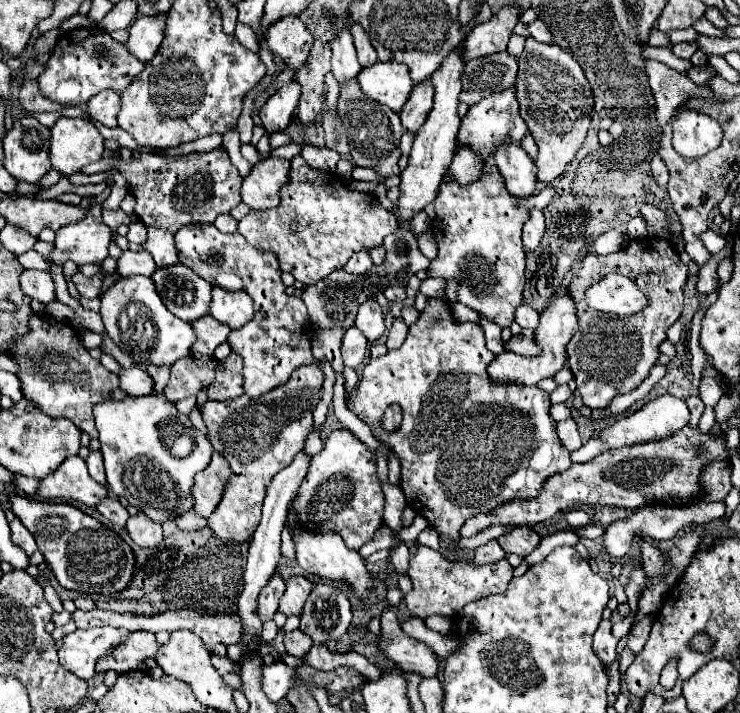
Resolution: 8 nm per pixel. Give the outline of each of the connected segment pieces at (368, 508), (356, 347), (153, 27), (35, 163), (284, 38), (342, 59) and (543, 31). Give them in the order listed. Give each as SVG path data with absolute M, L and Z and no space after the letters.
M347 428L333 430L323 450L311 460L309 472L299 488L293 508L299 520L317 532L337 532L345 544L359 550L383 524L383 490L377 478L375 454Z
M353 326L345 332L341 342L341 354L345 360L345 366L359 368L367 356L367 338Z
M159 14L159 16L139 16L127 28L129 38L127 38L125 46L127 46L127 50L137 60L149 62L155 56L161 40L163 40L165 20L167 20L167 14Z
M33 116L19 118L3 138L5 170L15 180L39 182L51 168L49 162L49 128Z
M285 16L265 30L265 42L275 56L283 58L285 64L299 68L307 60L313 38L299 16Z
M343 24L343 28L339 28L339 32L335 32L331 40L331 50L333 50L331 72L339 82L347 78L355 78L361 70L361 64L357 62L357 56L355 56L355 46L353 46L349 28L351 28L349 24Z
M537 19L530 24L526 24L526 27L536 41L541 43L550 43L552 41L553 35L542 20Z

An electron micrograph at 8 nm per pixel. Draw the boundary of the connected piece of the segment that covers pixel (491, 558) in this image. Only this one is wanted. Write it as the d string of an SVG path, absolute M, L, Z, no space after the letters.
M487 542L487 546L479 546L477 548L477 556L473 558L473 564L489 564L489 562L499 562L501 558L505 558L505 552L499 544L495 542Z

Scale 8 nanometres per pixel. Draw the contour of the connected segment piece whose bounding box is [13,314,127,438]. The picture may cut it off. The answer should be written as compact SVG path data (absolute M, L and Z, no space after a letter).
M31 314L29 332L17 336L15 340L23 340L23 344L15 348L13 358L19 366L17 378L21 382L23 398L31 400L31 404L35 404L47 416L67 418L79 430L87 432L91 438L97 438L91 408L103 400L123 400L127 396L119 388L119 376L89 356L79 334L69 322L55 320L49 314Z

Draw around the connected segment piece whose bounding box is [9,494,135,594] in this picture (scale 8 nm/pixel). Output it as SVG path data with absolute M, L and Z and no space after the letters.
M19 494L9 500L11 510L33 534L39 552L63 588L81 594L115 594L129 588L135 576L135 554L115 530L71 504L49 504Z

